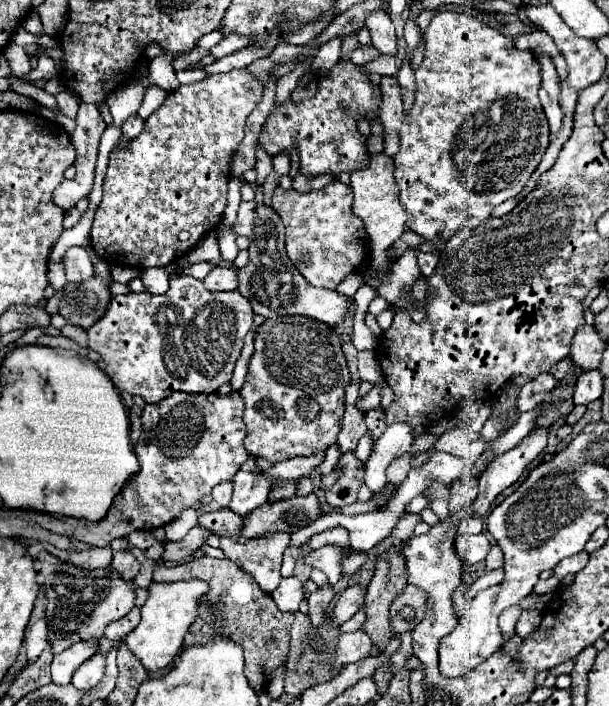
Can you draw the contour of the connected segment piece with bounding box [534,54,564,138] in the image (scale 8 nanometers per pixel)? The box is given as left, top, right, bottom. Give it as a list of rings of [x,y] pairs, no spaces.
[[[534,54],[540,68],[542,68],[542,82],[540,82],[540,104],[548,116],[548,122],[550,122],[550,136],[556,138],[560,126],[562,126],[562,118],[564,118],[564,112],[558,104],[558,92],[560,92],[560,80],[558,80],[558,74],[556,74],[556,68],[554,64],[550,62],[550,58],[544,58],[544,54]]]

